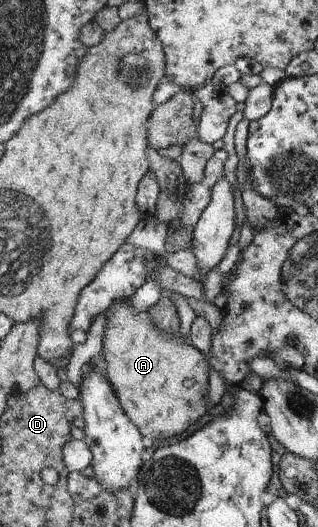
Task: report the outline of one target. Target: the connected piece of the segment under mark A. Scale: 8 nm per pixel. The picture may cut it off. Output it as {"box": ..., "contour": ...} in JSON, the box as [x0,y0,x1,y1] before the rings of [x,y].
{"box":[102,299,207,441],"contour":[[[130,299],[114,303],[106,311],[108,325],[102,340],[102,353],[107,363],[107,381],[120,400],[120,406],[128,414],[128,418],[139,428],[141,435],[151,437],[153,441],[161,441],[181,435],[193,423],[207,413],[207,369],[206,357],[190,341],[185,346],[185,340],[179,335],[173,339],[171,335],[162,335],[151,322],[148,311],[137,315],[130,307]]]}

